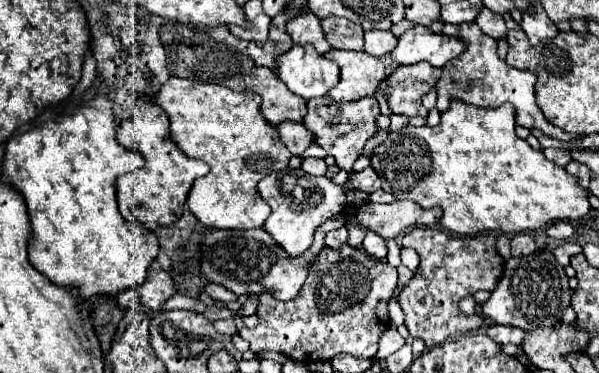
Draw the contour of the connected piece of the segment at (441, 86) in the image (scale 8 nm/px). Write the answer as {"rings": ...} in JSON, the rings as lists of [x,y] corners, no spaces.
{"rings":[[[471,22],[471,24],[445,24],[443,34],[463,38],[467,42],[467,50],[451,60],[447,66],[443,66],[443,74],[437,82],[437,92],[439,92],[437,110],[439,112],[445,112],[449,108],[451,96],[457,96],[467,104],[475,104],[481,108],[499,108],[501,104],[509,102],[515,106],[515,124],[517,126],[523,126],[527,130],[537,128],[543,134],[547,134],[549,138],[555,138],[561,142],[583,138],[581,134],[567,134],[547,122],[547,118],[543,116],[543,112],[537,108],[537,102],[535,102],[537,78],[527,70],[511,68],[505,60],[499,60],[497,58],[497,42],[493,38],[489,38],[487,34],[483,34],[475,22]]]}

